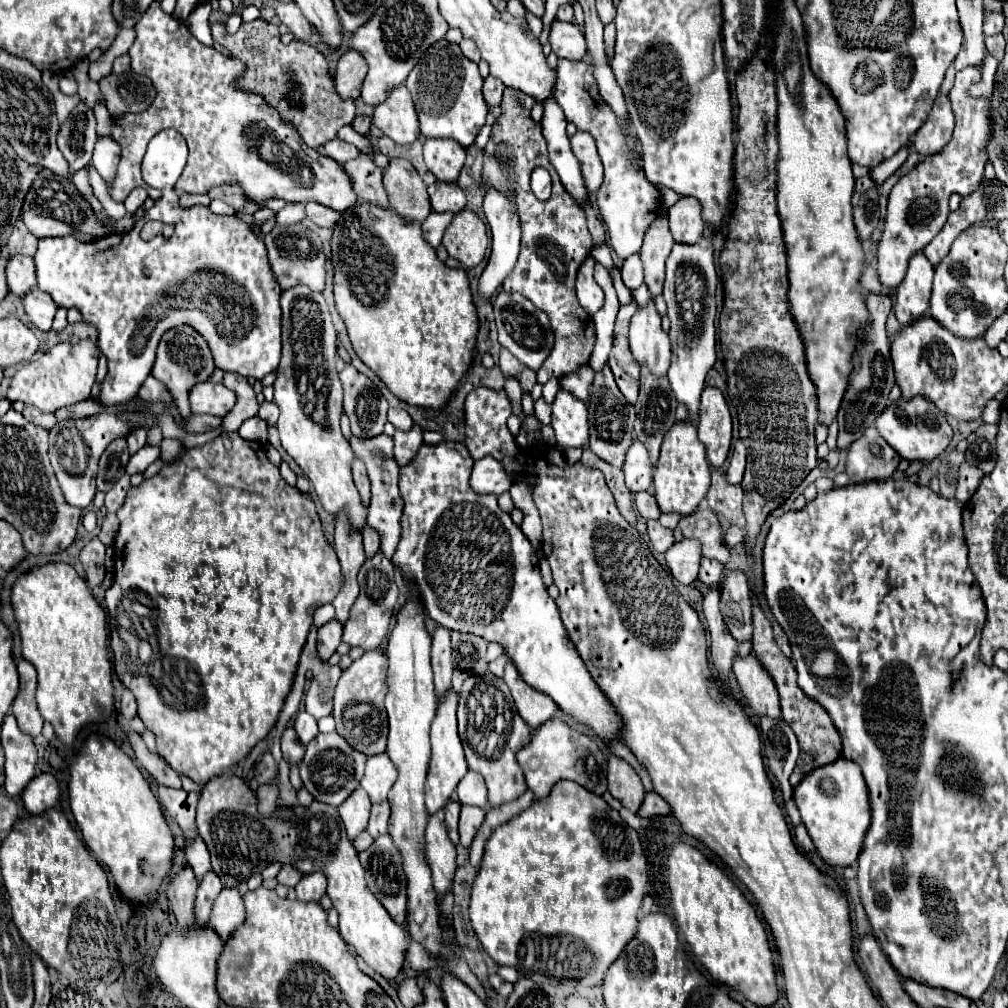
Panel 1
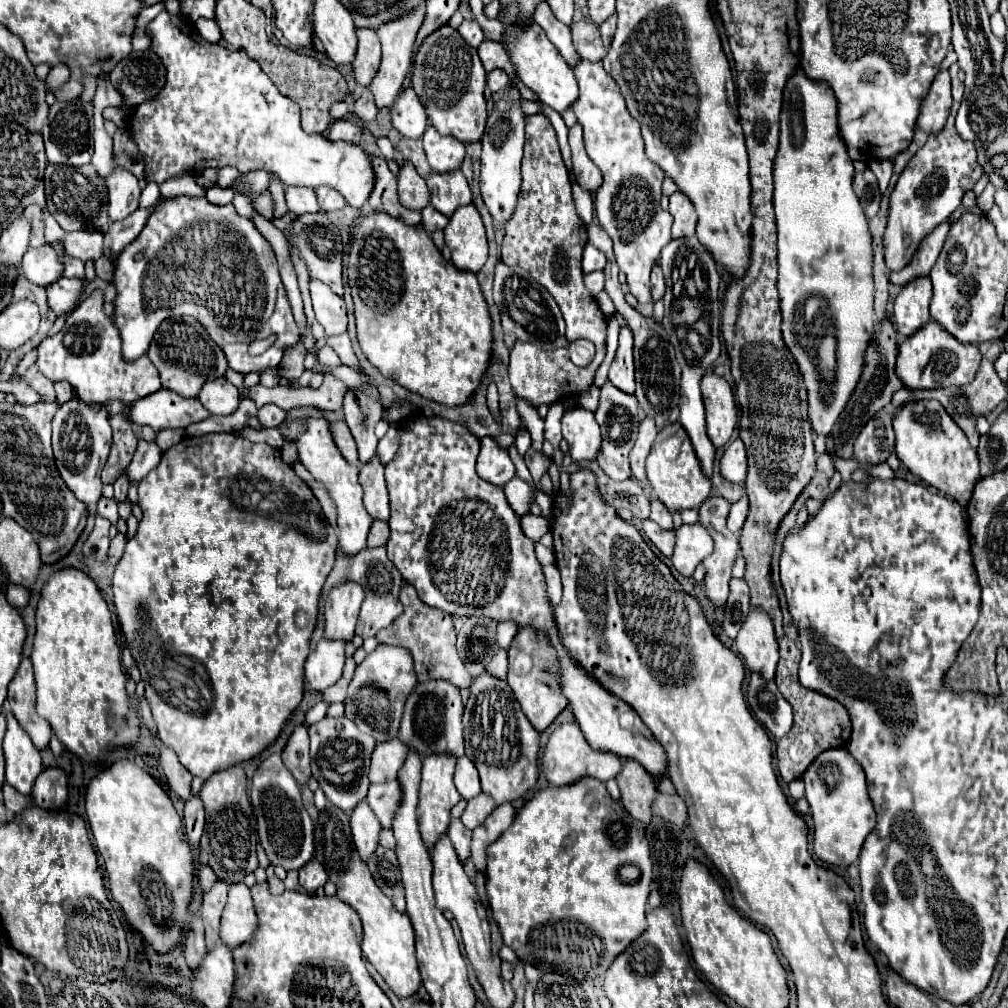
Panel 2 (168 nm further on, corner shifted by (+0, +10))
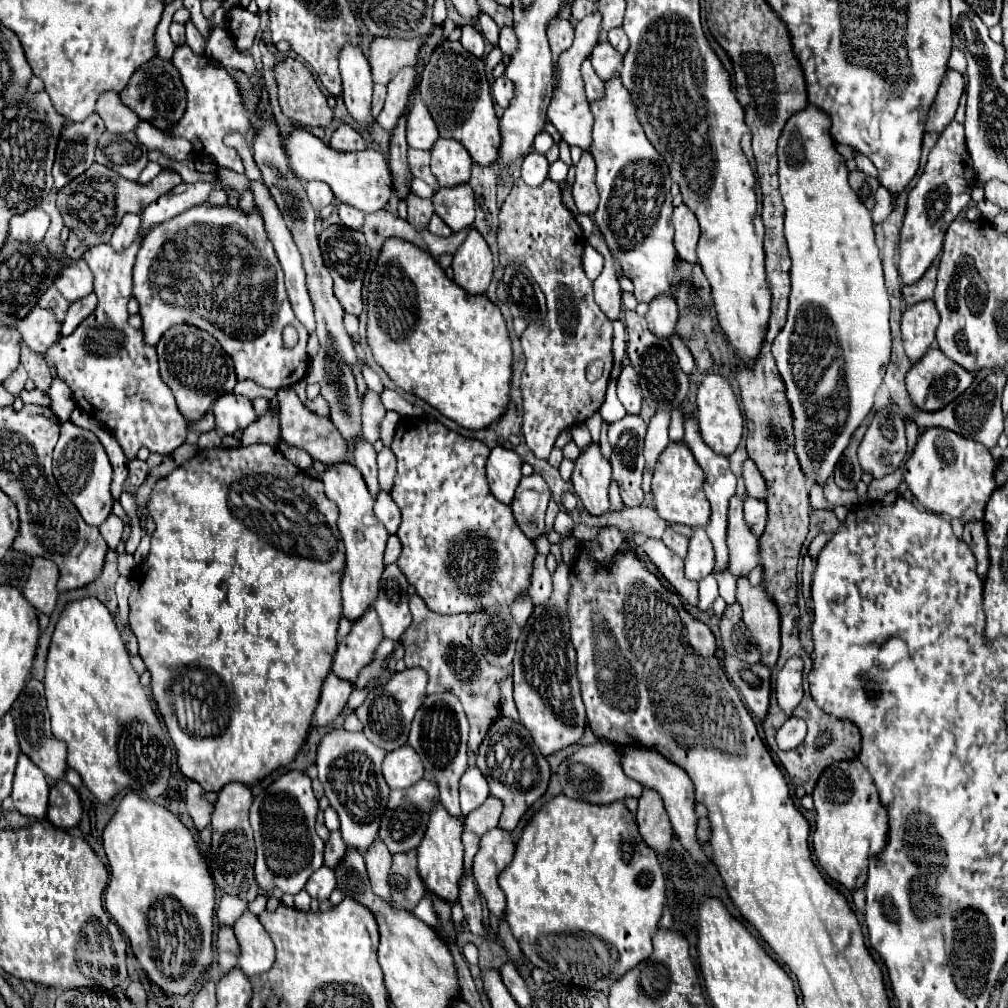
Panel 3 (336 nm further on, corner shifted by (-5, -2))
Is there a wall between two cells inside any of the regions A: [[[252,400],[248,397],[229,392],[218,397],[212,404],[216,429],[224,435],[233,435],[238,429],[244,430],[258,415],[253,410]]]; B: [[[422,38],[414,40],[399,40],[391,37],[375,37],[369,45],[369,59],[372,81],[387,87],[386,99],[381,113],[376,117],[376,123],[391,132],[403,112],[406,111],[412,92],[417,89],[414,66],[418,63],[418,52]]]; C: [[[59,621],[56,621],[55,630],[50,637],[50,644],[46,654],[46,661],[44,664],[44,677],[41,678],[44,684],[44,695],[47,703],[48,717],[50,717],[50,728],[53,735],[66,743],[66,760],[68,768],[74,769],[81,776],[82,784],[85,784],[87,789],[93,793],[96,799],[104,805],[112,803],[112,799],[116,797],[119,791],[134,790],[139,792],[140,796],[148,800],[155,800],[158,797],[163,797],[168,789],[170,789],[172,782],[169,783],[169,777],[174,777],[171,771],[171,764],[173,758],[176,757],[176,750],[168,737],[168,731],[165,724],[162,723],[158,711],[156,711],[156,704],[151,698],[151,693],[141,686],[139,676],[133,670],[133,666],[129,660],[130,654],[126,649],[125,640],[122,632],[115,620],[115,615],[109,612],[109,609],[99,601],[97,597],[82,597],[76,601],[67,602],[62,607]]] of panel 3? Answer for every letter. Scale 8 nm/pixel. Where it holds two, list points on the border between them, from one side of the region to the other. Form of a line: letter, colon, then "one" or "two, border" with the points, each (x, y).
A: one
B: two, border (413, 68), (409, 65), (404, 65), (385, 85)
C: one

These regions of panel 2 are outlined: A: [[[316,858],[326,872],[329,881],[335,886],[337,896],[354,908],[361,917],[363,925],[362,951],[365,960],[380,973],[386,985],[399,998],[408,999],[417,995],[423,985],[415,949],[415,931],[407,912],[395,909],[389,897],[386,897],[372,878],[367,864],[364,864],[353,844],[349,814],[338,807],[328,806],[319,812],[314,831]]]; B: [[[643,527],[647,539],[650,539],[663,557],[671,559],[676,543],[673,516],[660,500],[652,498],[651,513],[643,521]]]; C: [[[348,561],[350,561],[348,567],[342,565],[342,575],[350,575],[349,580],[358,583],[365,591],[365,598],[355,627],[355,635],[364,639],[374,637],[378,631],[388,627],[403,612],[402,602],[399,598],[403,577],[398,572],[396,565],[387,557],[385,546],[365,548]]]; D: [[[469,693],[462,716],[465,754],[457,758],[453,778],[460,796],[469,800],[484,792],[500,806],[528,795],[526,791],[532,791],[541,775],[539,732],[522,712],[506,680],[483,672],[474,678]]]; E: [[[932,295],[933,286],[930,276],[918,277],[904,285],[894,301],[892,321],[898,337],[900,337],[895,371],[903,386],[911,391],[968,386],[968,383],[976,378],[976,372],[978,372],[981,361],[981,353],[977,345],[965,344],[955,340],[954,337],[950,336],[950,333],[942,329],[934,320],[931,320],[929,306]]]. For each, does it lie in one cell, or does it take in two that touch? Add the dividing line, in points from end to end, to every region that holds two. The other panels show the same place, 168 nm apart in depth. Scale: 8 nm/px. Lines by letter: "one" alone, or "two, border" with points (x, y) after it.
A: one
B: two, border (648, 518), (663, 528), (674, 530)
C: one
D: two, border (464, 754), (473, 763), (478, 773), (482, 791)
E: two, border (931, 320), (928, 320), (911, 335), (900, 339)

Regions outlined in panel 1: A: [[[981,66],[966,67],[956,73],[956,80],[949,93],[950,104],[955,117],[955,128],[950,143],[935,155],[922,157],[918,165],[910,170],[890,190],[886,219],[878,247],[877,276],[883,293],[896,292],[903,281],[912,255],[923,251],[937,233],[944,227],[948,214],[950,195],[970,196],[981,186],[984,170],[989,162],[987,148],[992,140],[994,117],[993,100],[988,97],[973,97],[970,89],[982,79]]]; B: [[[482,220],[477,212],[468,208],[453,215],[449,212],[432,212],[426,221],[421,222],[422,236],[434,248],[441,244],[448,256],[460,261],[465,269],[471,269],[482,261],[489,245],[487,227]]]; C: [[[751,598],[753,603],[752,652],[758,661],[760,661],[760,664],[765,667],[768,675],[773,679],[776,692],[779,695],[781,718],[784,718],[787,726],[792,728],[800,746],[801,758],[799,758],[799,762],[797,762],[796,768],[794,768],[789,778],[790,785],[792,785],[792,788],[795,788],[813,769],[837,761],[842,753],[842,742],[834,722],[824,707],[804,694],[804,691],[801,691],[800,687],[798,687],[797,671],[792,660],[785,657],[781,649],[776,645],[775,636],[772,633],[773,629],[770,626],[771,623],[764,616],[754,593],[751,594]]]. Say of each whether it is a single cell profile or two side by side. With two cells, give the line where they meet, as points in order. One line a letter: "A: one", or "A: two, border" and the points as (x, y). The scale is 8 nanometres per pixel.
A: one
B: two, border (452, 215), (443, 231), (441, 244)
C: one

